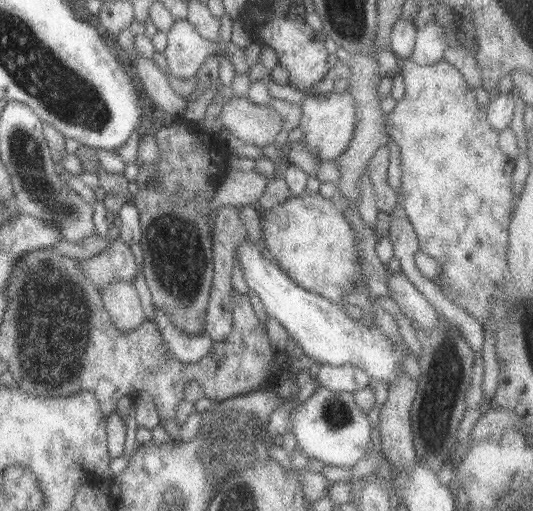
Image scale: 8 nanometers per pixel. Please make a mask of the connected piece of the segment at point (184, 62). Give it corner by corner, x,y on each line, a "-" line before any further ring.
174,18
166,35
166,74
178,79
195,76
199,66
212,54
223,50
224,41
204,40
185,18

